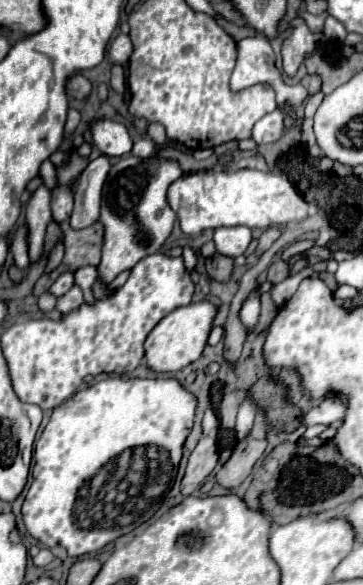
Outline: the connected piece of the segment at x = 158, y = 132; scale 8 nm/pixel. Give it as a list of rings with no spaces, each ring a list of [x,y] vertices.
[[[151,122],[148,125],[147,134],[151,140],[155,140],[157,144],[163,144],[165,142],[165,128],[157,122]]]

